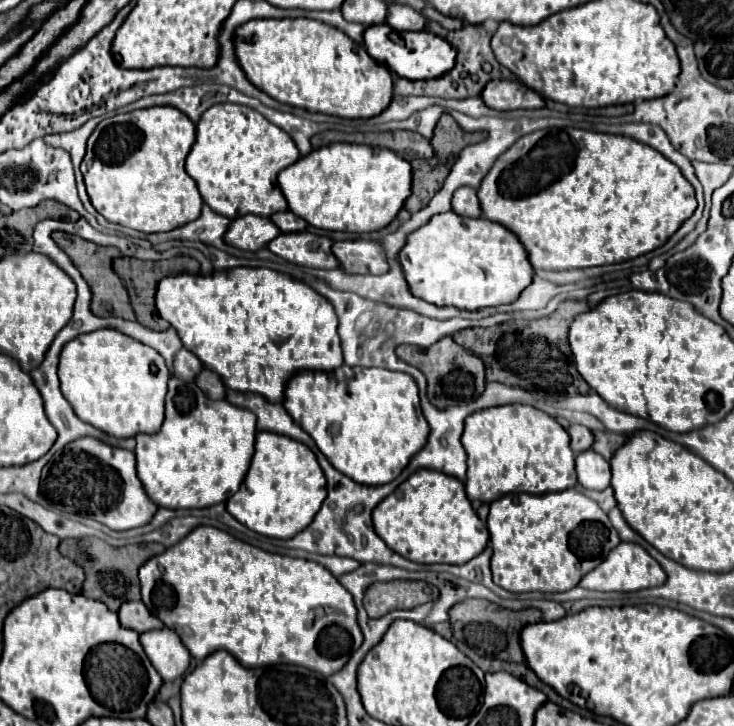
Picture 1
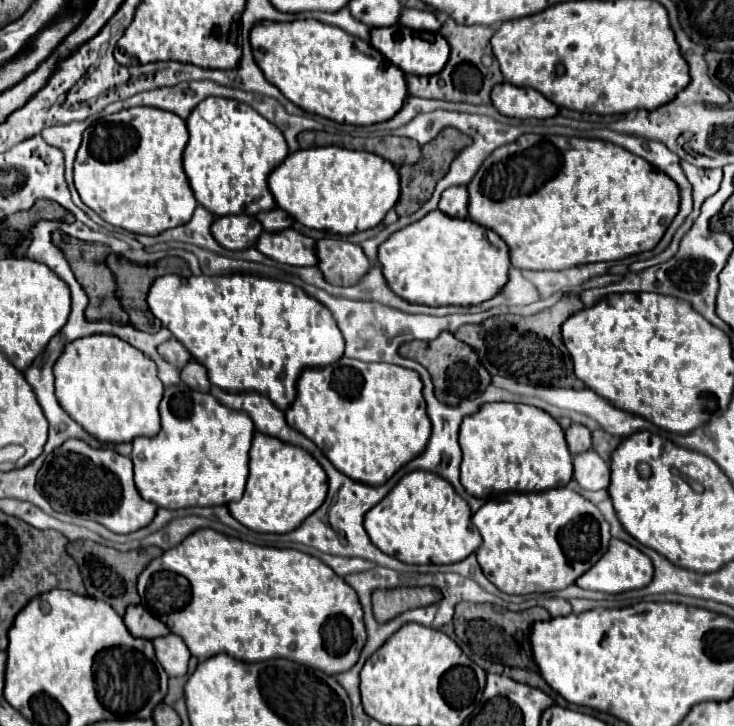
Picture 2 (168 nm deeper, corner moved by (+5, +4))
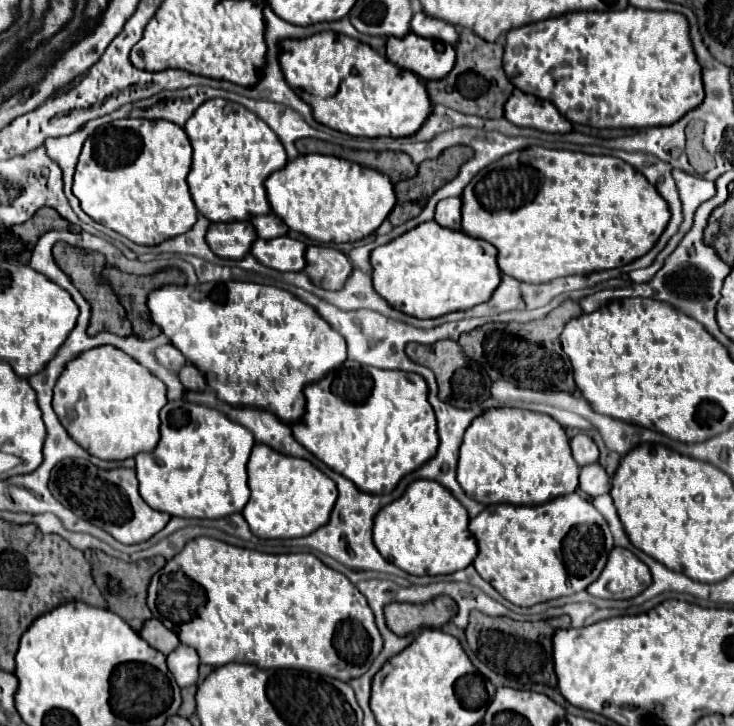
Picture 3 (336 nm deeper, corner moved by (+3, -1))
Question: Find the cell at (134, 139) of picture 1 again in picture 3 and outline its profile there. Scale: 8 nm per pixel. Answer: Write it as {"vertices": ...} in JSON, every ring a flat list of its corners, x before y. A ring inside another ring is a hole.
{"vertices":[[125,118,113,120,91,134,81,150,75,170,73,194,79,198,81,208,95,222,123,234,135,244,159,244,173,236,185,234,197,222,197,208,191,200,189,186,185,182,191,166,191,144,181,126,163,120]]}

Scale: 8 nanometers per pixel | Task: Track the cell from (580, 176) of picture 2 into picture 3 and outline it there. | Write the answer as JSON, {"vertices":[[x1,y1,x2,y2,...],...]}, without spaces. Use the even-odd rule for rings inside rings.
{"vertices":[[529,146,517,152,511,152,507,156,503,156,501,160,489,164,487,168,483,168,471,182,469,186,463,190,461,194,463,200,463,232,473,236,473,238,481,238,491,242,497,250,497,262,503,274,509,274,513,278,517,278,519,282,529,282,529,284,543,284,543,282,551,282,555,278,561,276,571,276,571,274,591,274,597,270,609,270,609,268,619,268,625,266,629,262,633,262,635,258,641,258,643,254,647,254,655,242,659,240,659,236,663,234,671,212,667,210,667,202,663,202,661,194,655,190,655,186,651,186,651,182,647,182,647,178,643,178,635,168,631,168,627,162,615,158,615,156,591,156,591,154,583,154,583,152,573,152,573,150,549,150,543,146]]}

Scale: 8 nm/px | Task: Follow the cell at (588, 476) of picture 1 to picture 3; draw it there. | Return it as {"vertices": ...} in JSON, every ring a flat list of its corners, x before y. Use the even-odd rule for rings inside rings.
{"vertices":[[599,462,583,466,579,474,579,488,589,496,607,494,611,490,611,482,605,468]]}

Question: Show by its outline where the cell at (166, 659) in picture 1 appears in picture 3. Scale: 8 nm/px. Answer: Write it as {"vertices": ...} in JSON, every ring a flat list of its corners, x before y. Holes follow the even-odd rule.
{"vertices":[[179,644,173,652,169,652,167,666,181,688,195,684,199,678,199,656,191,650,191,646]]}

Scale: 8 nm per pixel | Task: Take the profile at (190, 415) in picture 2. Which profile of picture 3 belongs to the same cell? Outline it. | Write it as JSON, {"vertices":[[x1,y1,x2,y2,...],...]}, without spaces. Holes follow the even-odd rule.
{"vertices":[[185,398,167,402,161,410,159,446,151,452,139,452,135,456,139,494,151,508,181,518,223,518,241,512,251,496,247,486,247,460,253,446,253,434,245,426,231,422,223,412]]}

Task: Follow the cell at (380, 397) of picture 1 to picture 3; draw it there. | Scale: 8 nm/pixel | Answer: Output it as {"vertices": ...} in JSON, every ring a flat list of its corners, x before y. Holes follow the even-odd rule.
{"vertices":[[345,360,345,364,333,368,319,382,307,384,303,392,307,398,307,408,303,418,291,426,295,440,299,440,331,470,355,482,355,486,363,492,389,494,405,474,417,470,435,456,439,444,435,414,427,402,427,384,419,374,381,370]]}

